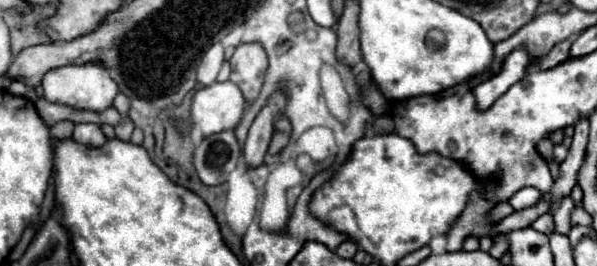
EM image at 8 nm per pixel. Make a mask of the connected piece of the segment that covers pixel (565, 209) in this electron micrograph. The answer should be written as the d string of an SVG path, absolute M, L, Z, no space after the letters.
M571 197L563 199L563 205L559 205L559 209L553 213L555 217L555 231L561 235L567 235L571 229L571 211L573 211L575 203Z

